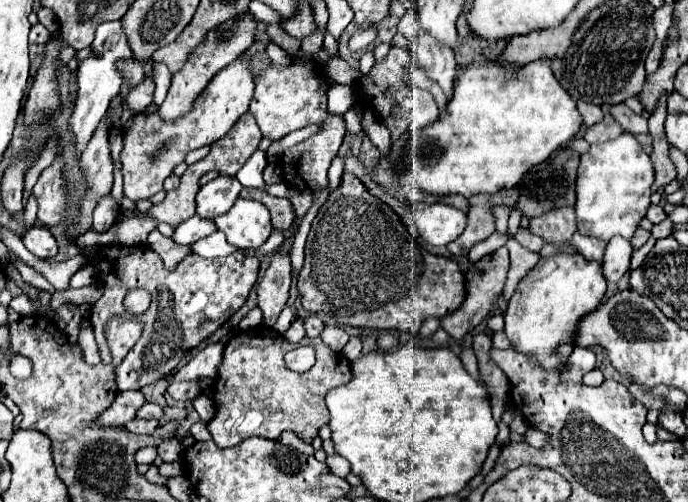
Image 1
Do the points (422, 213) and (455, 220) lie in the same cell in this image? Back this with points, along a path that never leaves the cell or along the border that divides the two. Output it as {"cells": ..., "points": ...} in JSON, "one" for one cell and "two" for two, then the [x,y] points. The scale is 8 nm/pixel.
{"cells":"one","points":[[439,225]]}

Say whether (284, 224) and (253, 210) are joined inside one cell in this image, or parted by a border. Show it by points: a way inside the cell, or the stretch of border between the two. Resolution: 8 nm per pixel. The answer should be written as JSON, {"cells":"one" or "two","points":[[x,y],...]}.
{"cells":"two","points":[[241,197],[248,197],[263,203],[263,205],[265,205],[265,207],[267,207],[267,209],[270,211],[271,223],[274,229]]}

